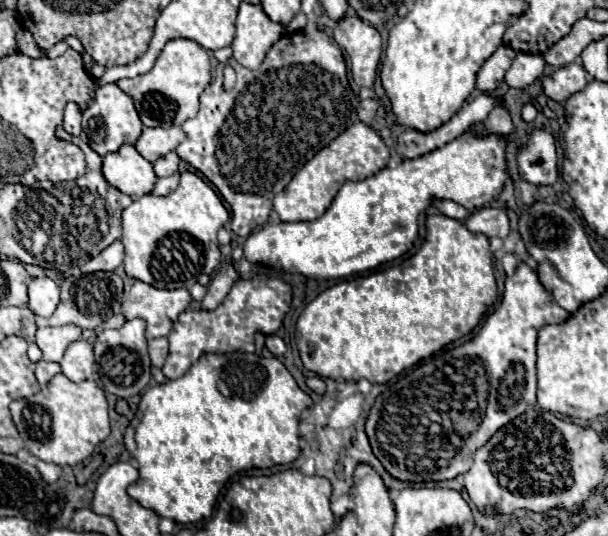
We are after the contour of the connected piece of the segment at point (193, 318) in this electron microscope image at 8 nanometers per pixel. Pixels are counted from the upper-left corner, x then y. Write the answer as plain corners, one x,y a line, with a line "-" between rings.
258,275
248,281
238,279
232,285
226,299
214,311
188,309
180,313
178,321
174,323
168,335
170,351
162,367
162,373
168,379
178,379
192,367
194,361
198,361
202,353
228,353
228,351
252,353
254,333
256,331
262,331
264,335
276,333
290,307
290,301
292,301
292,287
280,277

